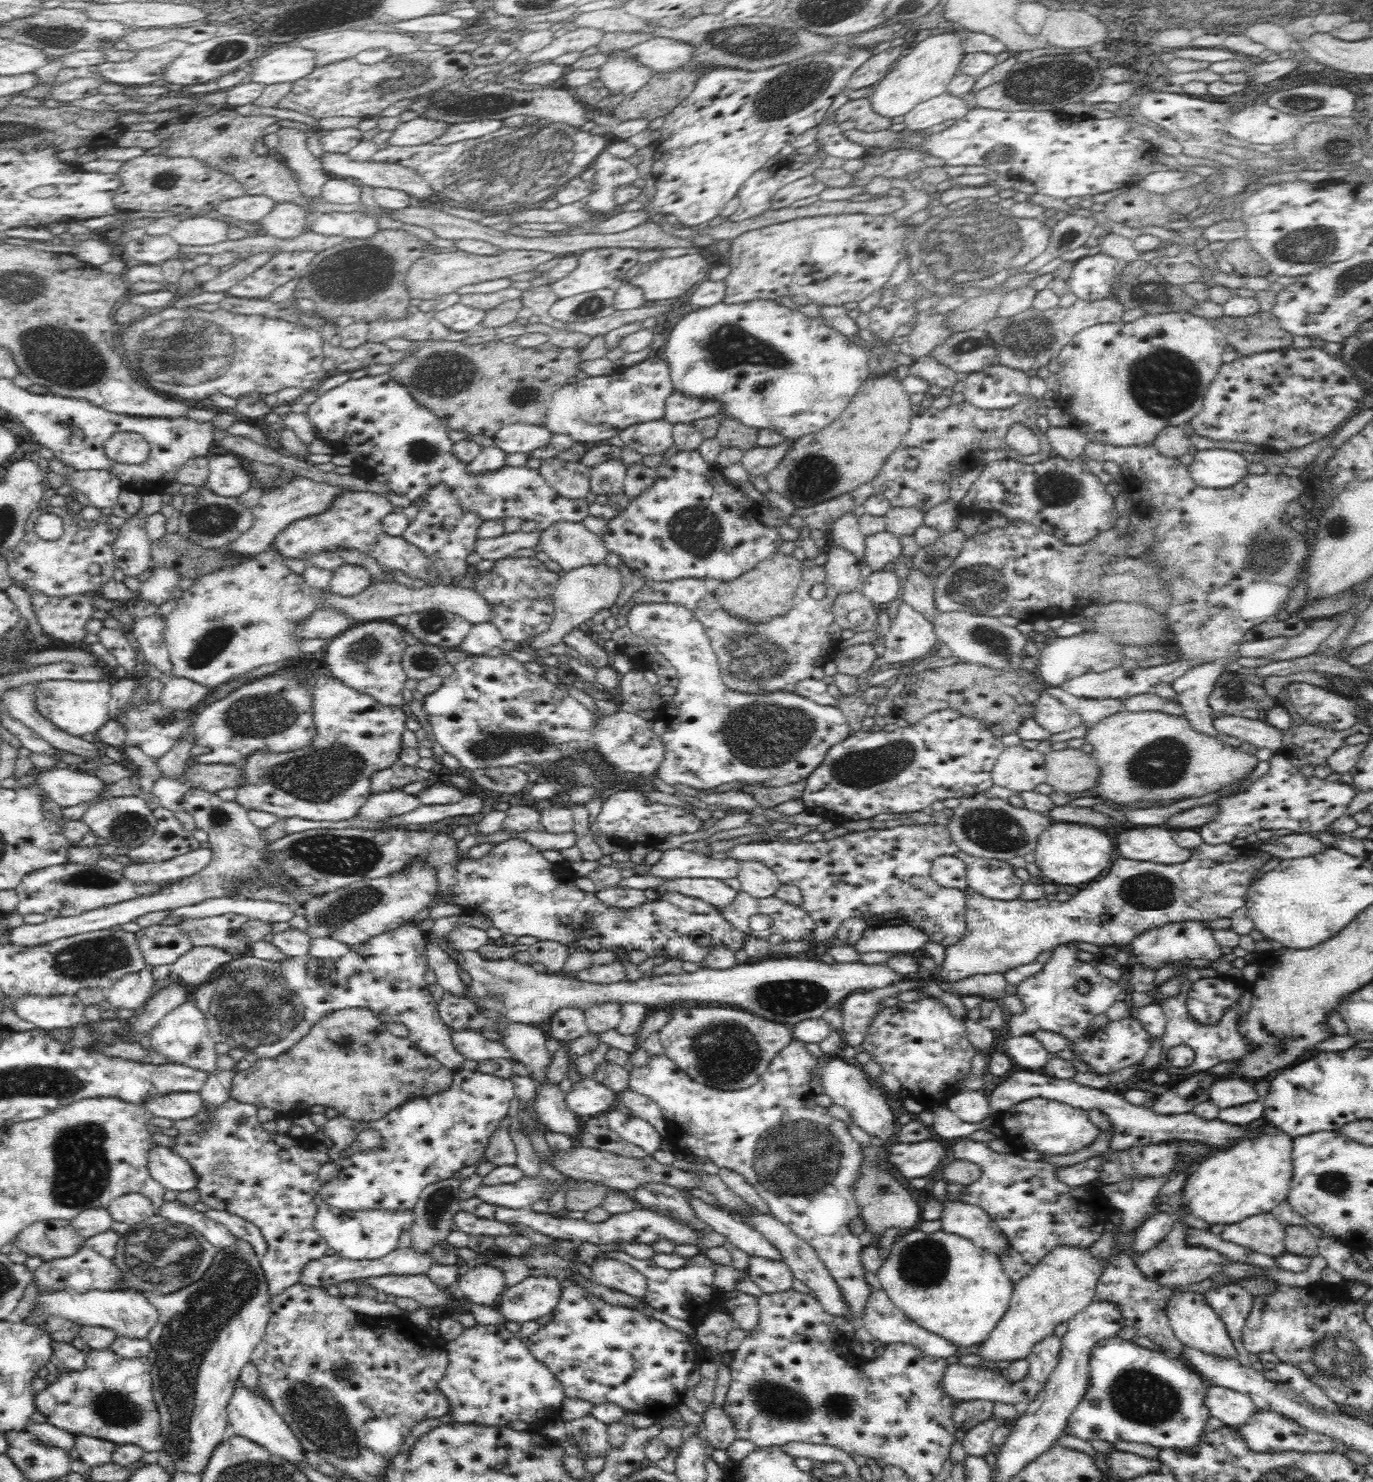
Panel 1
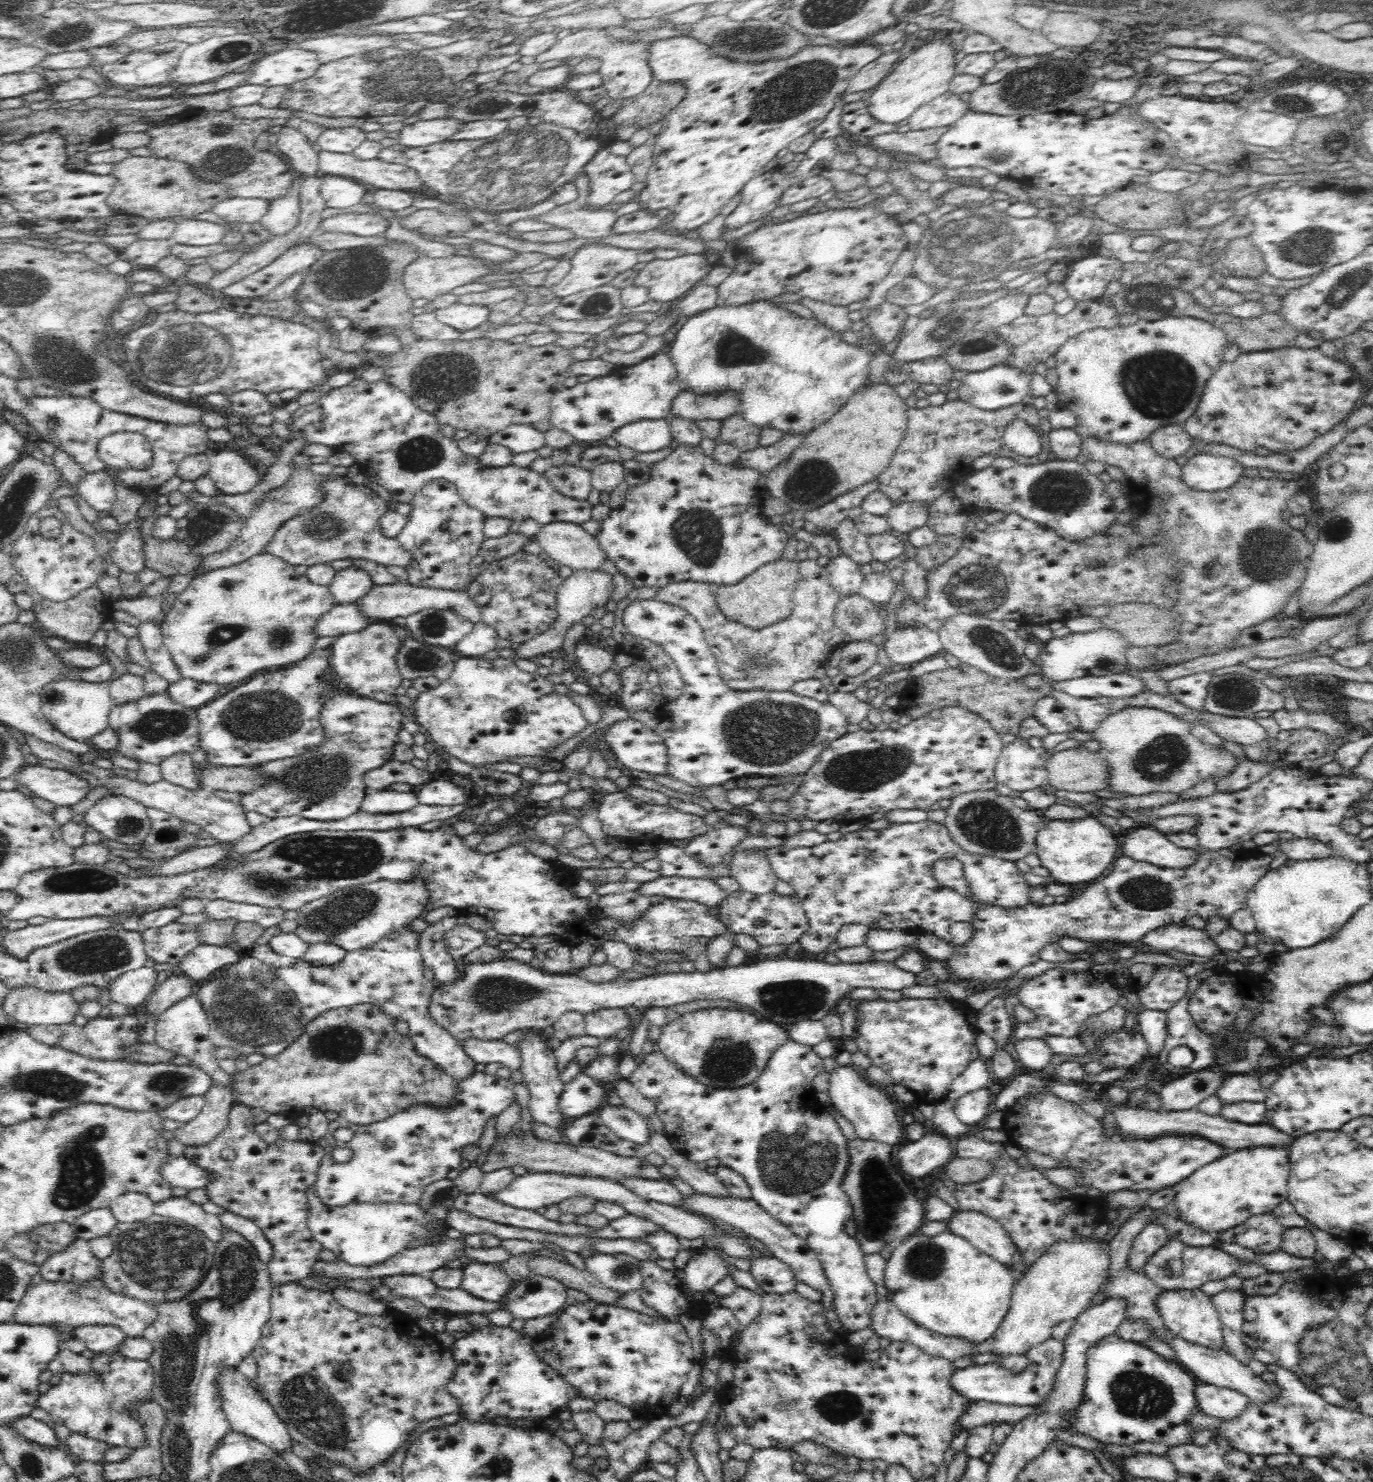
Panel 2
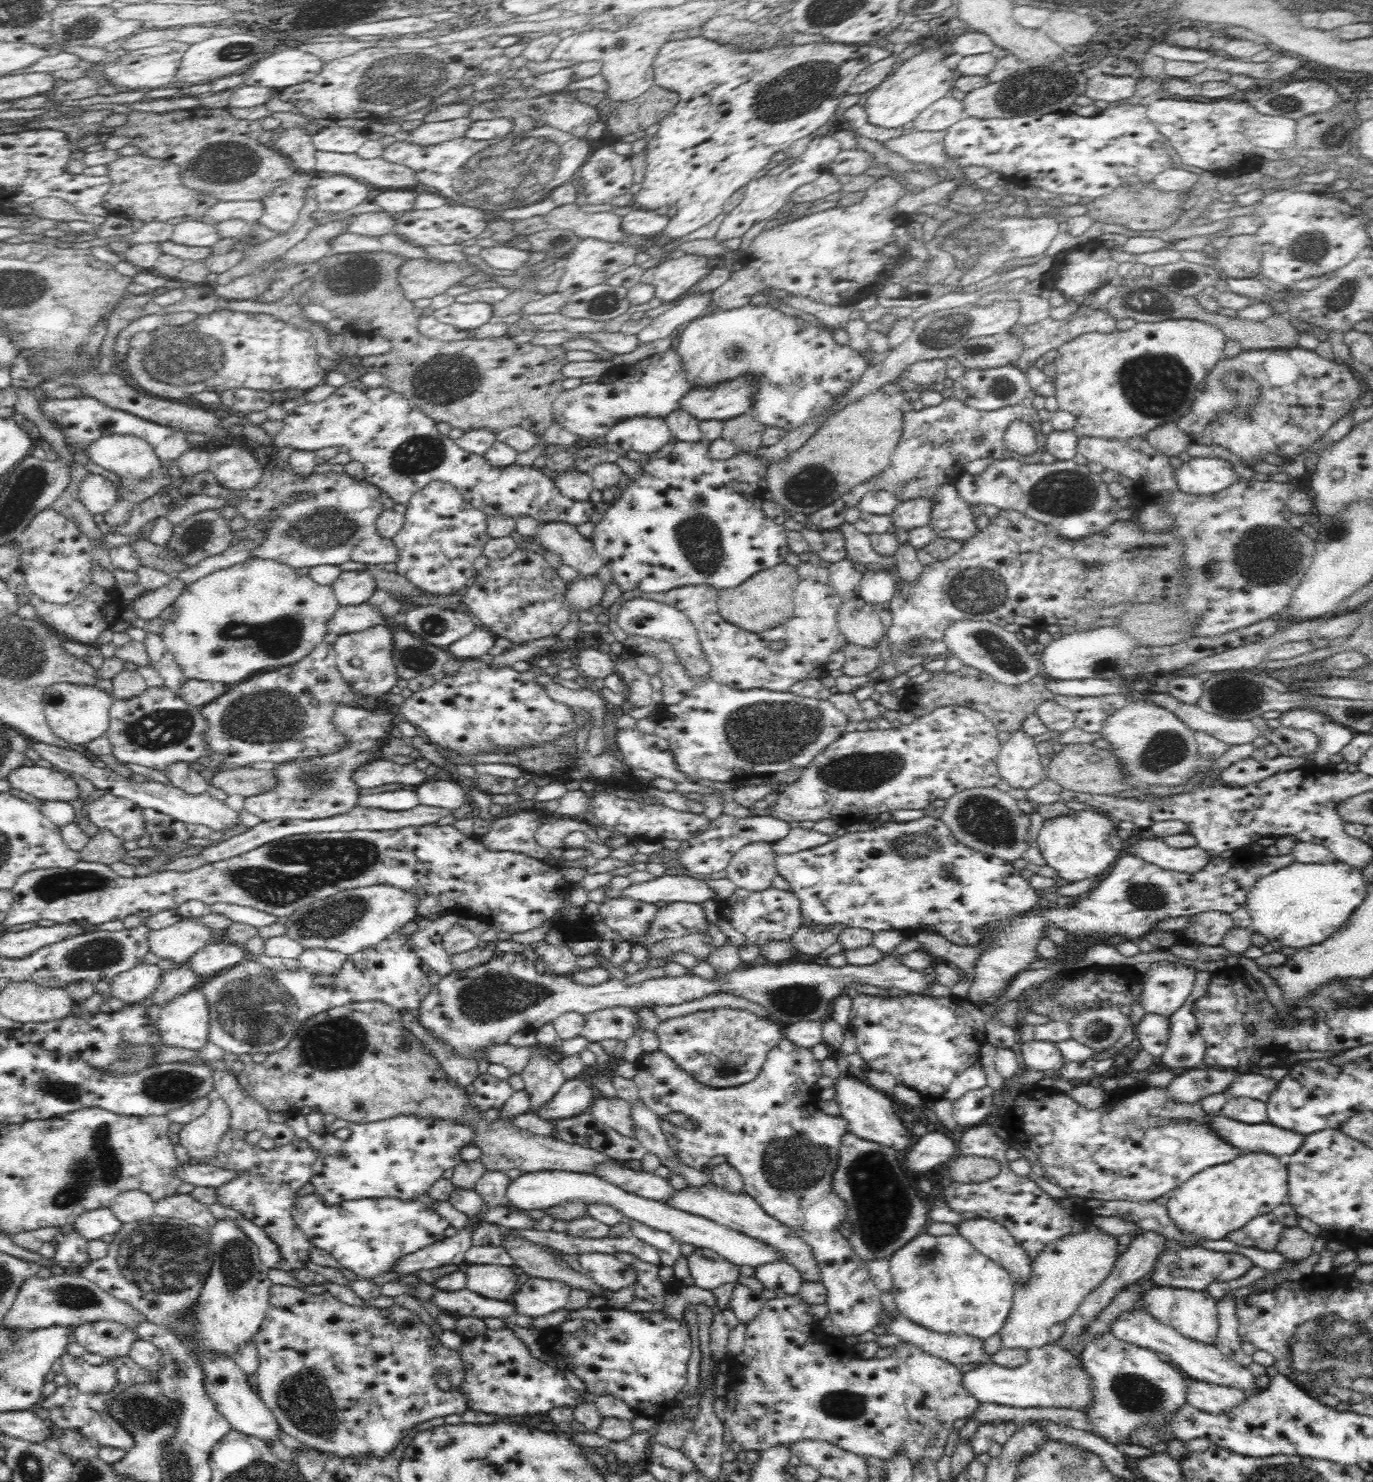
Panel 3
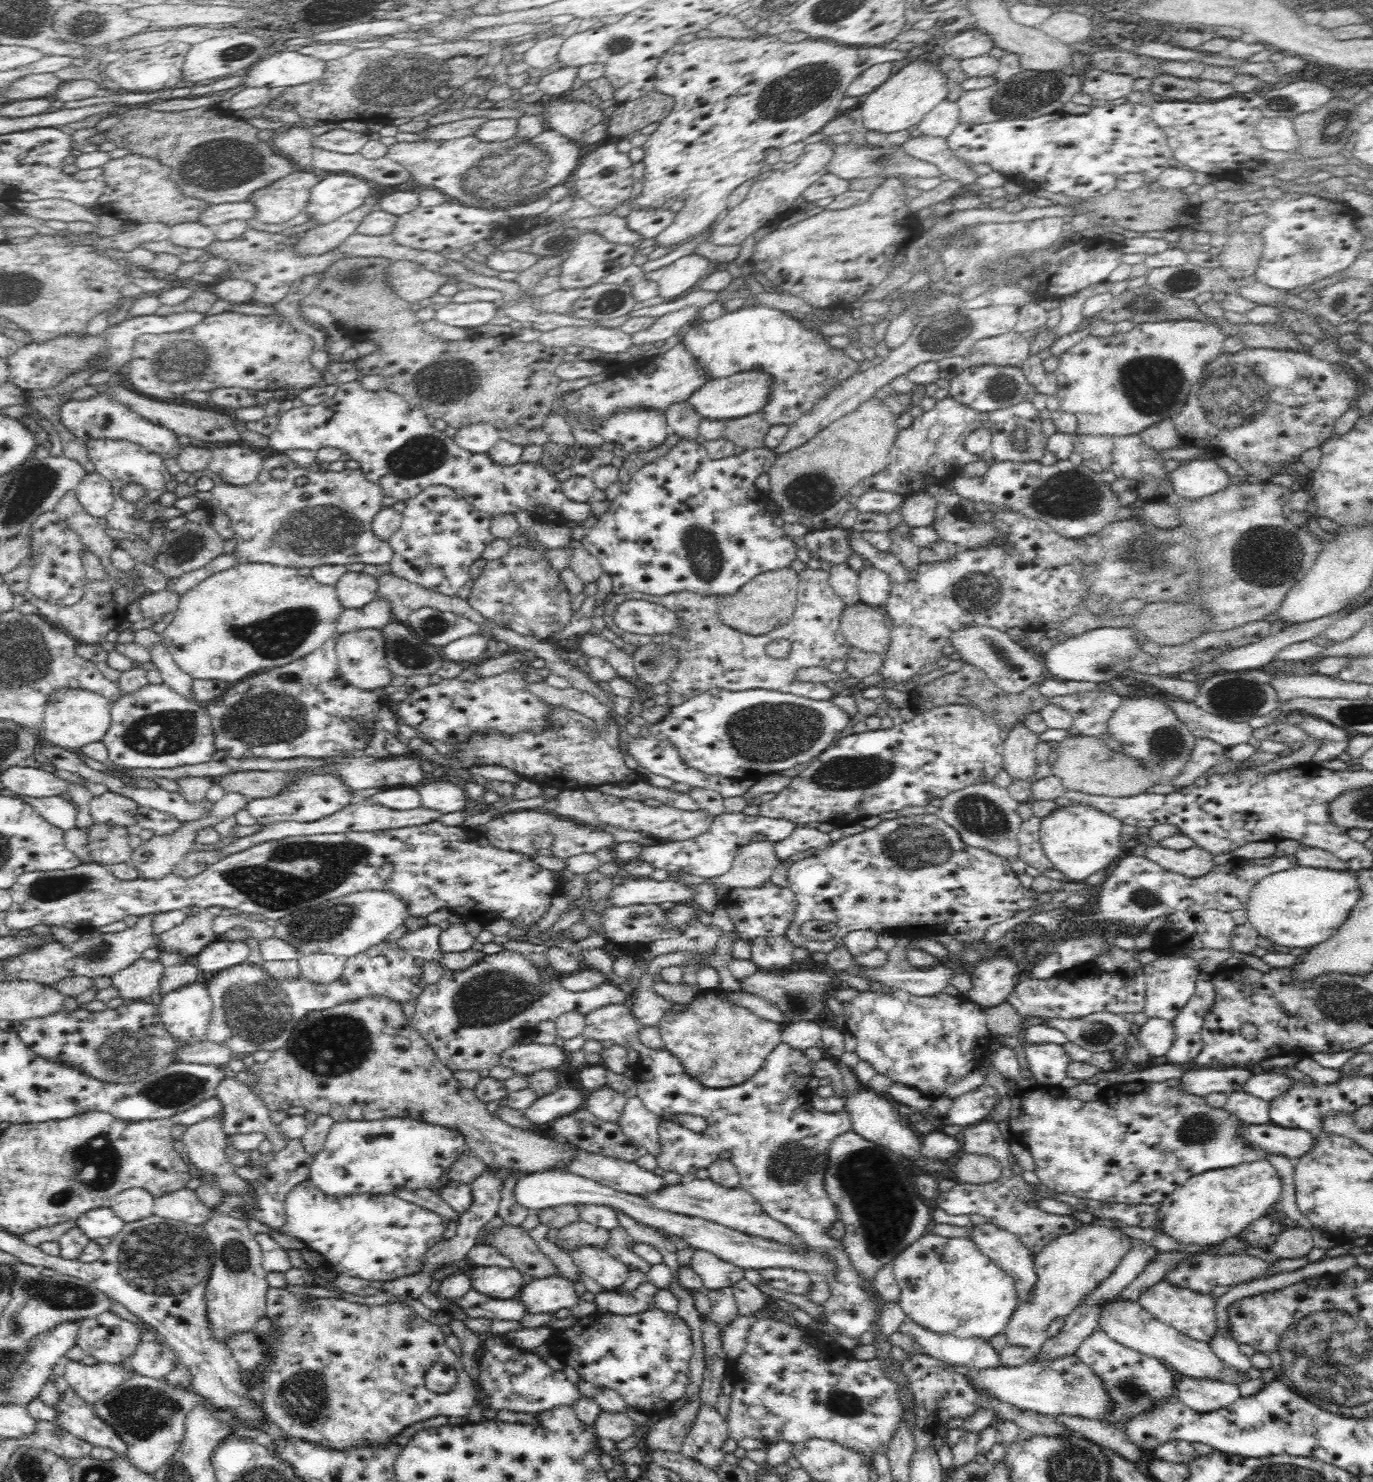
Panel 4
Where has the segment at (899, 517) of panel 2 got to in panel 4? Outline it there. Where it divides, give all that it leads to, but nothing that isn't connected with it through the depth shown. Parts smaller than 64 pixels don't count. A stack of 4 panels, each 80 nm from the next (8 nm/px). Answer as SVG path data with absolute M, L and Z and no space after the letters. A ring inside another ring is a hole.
M926 492L906 496L902 503L902 519L911 528L931 526L936 518L936 499Z

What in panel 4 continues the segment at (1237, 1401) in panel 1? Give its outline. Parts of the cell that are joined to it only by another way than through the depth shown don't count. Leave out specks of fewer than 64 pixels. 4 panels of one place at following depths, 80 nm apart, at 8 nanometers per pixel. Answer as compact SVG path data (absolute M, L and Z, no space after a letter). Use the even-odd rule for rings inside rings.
M1177 1374L1174 1382L1176 1396L1186 1407L1196 1412L1214 1412L1238 1400L1240 1391L1235 1384Z

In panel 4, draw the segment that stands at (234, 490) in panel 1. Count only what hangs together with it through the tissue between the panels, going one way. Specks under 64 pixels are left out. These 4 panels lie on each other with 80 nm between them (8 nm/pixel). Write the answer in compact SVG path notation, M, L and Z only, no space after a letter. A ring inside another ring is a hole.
M225 446L212 450L207 466L224 482L234 486L250 484L258 476L264 457L251 446Z

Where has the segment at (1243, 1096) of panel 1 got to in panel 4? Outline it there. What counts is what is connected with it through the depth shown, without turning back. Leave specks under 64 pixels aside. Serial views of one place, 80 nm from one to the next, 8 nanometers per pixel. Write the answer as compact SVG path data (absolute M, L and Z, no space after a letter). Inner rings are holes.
M1271 1070L1266 1074L1252 1075L1241 1090L1270 1102L1277 1096L1288 1092L1295 1082L1293 1078L1282 1074L1280 1070Z

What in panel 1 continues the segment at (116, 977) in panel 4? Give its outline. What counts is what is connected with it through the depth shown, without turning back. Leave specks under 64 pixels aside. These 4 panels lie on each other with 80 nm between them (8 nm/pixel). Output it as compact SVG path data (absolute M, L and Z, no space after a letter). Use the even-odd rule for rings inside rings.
M149 969L130 972L116 980L106 998L112 1008L128 1008L134 1011L146 1005L157 989L157 983Z

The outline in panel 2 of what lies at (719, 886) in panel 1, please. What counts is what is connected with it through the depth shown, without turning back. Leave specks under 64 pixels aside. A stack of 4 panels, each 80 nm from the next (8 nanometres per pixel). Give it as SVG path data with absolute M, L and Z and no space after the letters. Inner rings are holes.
M660 875L655 880L640 884L634 891L648 898L664 896L667 899L696 901L707 907L717 906L727 897L712 879L683 876Z

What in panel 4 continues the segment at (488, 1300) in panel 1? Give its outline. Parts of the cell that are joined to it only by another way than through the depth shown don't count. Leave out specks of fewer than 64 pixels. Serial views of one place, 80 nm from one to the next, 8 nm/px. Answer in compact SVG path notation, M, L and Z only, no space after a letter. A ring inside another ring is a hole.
M476 1267L470 1279L474 1290L500 1300L517 1297L524 1286L523 1274L516 1268Z

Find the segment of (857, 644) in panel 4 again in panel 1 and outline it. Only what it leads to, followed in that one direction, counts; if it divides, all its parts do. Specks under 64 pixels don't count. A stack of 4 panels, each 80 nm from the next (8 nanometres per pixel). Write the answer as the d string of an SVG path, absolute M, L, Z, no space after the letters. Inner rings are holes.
M860 590L840 593L833 604L834 620L843 629L855 633L874 631L878 626L878 607L868 600Z

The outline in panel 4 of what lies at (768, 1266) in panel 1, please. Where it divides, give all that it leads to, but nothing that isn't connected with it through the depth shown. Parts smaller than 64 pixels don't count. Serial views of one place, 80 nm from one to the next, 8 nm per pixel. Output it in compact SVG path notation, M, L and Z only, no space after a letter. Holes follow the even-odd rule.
M767 1268L760 1269L759 1272L764 1277L764 1282L776 1290L796 1296L804 1296L810 1292L812 1282L809 1275L804 1272L797 1272L790 1268Z

